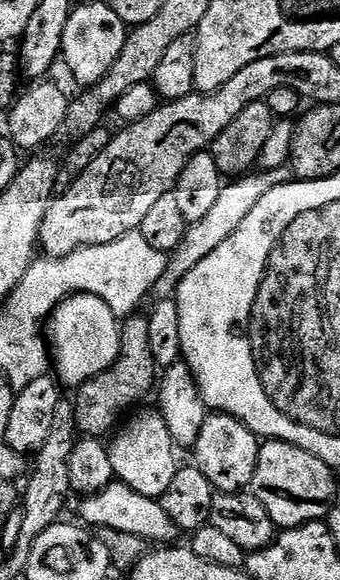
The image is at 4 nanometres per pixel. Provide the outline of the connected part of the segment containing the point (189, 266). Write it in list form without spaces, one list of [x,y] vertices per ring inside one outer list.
[[[285,166],[276,170],[252,172],[231,181],[234,182],[232,184],[223,185],[215,207],[208,212],[207,216],[204,216],[204,219],[191,223],[187,227],[184,240],[172,252],[172,257],[167,259],[165,275],[160,276],[150,289],[149,299],[153,303],[170,299],[176,300],[179,284],[185,281],[187,275],[194,273],[194,270],[202,265],[206,258],[210,258],[212,252],[218,250],[220,244],[228,242],[241,231],[244,220],[250,218],[251,212],[258,208],[258,204],[264,196],[272,192],[273,188],[282,187],[293,181],[293,178],[293,169]]]

